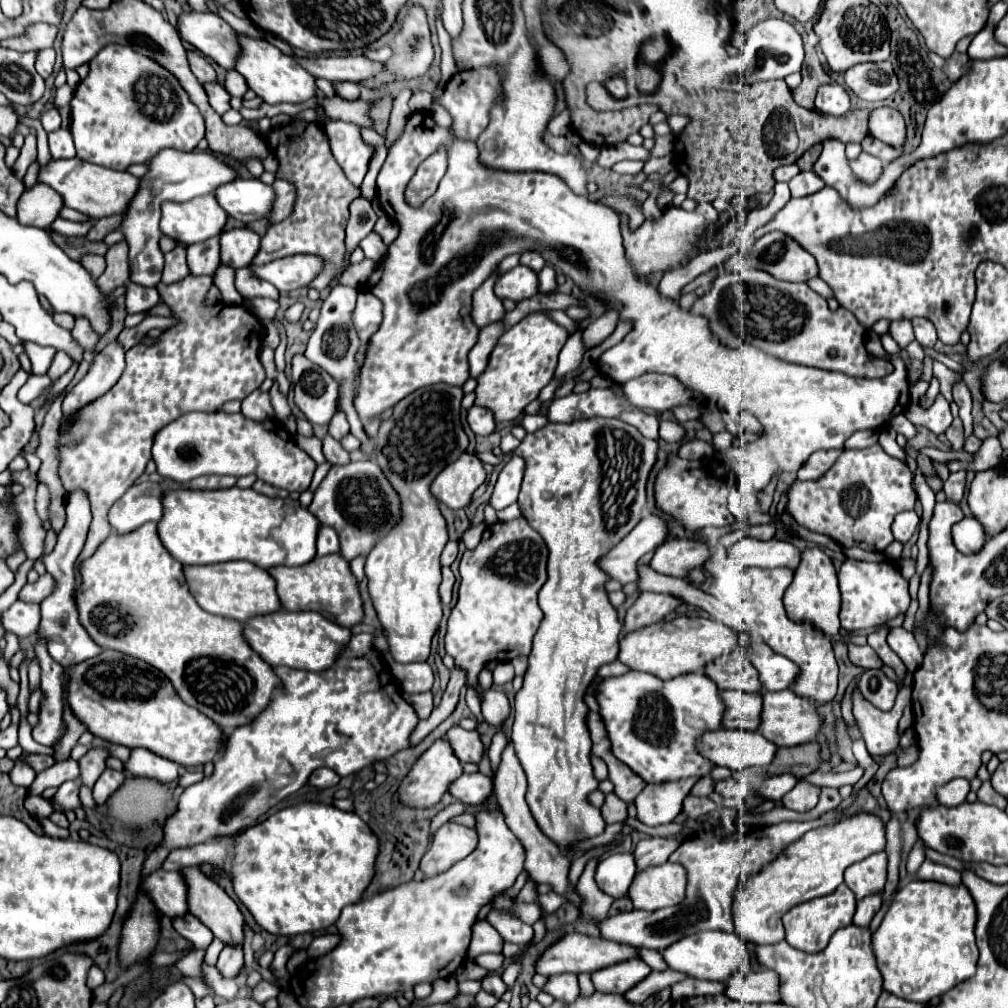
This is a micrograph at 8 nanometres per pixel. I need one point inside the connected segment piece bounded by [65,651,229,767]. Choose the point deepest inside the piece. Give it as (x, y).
(122, 699)

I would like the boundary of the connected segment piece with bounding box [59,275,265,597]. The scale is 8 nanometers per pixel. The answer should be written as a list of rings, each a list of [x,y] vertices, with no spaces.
[[[189,275],[169,285],[159,283],[157,291],[177,323],[167,327],[153,345],[137,343],[131,347],[119,381],[109,393],[81,409],[71,431],[59,437],[61,483],[67,491],[89,491],[93,511],[87,543],[75,563],[75,597],[81,587],[79,566],[111,533],[107,513],[113,501],[145,471],[155,433],[185,413],[211,413],[219,411],[227,401],[241,401],[265,381],[265,369],[259,361],[265,339],[263,323],[243,305],[207,305],[205,299],[211,285],[213,277],[209,275]]]

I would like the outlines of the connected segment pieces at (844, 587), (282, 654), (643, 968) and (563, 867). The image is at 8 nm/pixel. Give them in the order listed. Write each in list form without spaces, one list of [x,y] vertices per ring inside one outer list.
[[[847,559],[839,571],[841,627],[847,631],[881,627],[909,607],[909,583],[893,563],[865,563]]]
[[[283,609],[277,613],[249,619],[243,625],[243,631],[245,631],[247,643],[269,665],[273,665],[273,667],[285,665],[291,669],[307,669],[307,671],[329,669],[329,665],[333,665],[333,661],[337,661],[337,653],[341,653],[341,649],[345,649],[345,645],[349,643],[349,637],[351,637],[349,629],[331,623],[321,613],[315,613],[315,611],[291,613],[291,611],[283,611]]]
[[[633,959],[633,961],[617,963],[617,965],[595,971],[591,975],[591,981],[599,993],[623,995],[633,985],[643,981],[643,977],[649,973],[651,973],[651,969],[649,969],[649,965],[645,965],[643,959]]]
[[[509,741],[501,753],[501,763],[495,771],[493,777],[493,785],[495,785],[495,795],[497,795],[497,803],[501,805],[503,813],[505,813],[505,821],[511,827],[511,831],[521,839],[527,859],[525,859],[525,869],[529,871],[531,879],[535,879],[537,883],[549,883],[553,887],[555,893],[569,893],[569,881],[567,881],[567,873],[571,867],[571,861],[567,855],[563,855],[559,851],[559,847],[549,841],[545,837],[545,833],[541,833],[539,825],[533,821],[533,815],[529,813],[529,807],[525,803],[525,789],[527,789],[527,781],[525,781],[525,773],[521,769],[521,763],[517,761],[517,753],[513,749],[513,743]]]

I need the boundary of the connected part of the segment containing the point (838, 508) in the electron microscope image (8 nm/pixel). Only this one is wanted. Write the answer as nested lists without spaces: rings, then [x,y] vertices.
[[[873,445],[867,449],[845,449],[835,465],[815,481],[797,481],[789,491],[787,509],[795,517],[795,521],[809,531],[829,535],[841,547],[861,547],[865,551],[885,551],[893,543],[891,523],[897,513],[913,509],[917,495],[911,485],[911,471],[905,463],[895,457],[889,457],[881,445]]]

